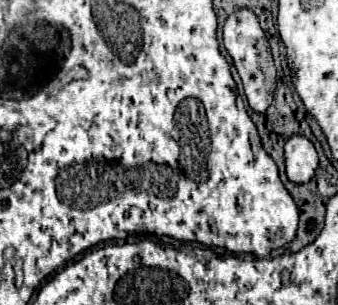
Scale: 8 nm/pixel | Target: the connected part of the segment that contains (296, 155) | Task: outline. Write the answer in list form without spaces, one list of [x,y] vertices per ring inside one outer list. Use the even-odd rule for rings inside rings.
[[[292,136],[284,146],[286,176],[294,184],[308,182],[318,168],[318,154],[310,140],[304,136]]]

